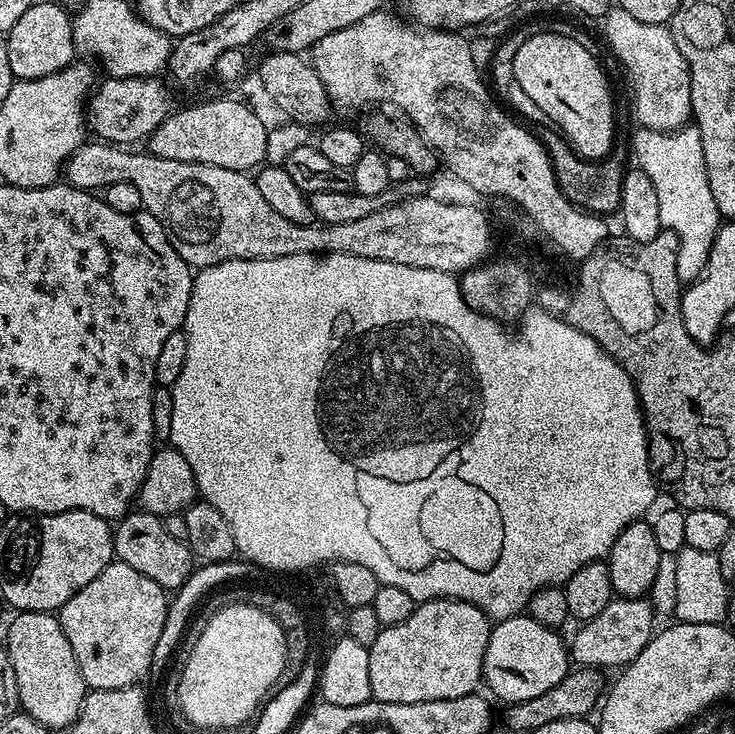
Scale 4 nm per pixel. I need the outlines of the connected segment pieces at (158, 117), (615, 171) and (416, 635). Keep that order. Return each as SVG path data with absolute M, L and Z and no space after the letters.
M154 76L138 78L104 78L95 85L86 105L86 120L101 141L117 146L136 146L147 141L154 130L173 111L168 101L168 88L163 79Z
M537 127L534 135L540 141L540 145L548 151L548 157L552 159L552 169L556 175L556 184L559 188L563 188L564 196L570 203L593 214L615 213L619 209L626 164L623 164L616 154L595 162L583 158L572 158L568 164L570 145L555 127Z
M426 600L417 603L414 614L406 622L389 628L381 627L368 649L370 658L370 690L373 700L394 703L422 703L435 699L462 698L473 695L481 687L484 655L490 642L493 621L478 606L465 600Z

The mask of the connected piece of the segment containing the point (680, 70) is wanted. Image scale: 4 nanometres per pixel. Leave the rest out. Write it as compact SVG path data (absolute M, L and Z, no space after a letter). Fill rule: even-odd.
M618 6L604 13L604 36L612 52L624 63L632 79L632 104L636 107L636 124L655 132L676 132L693 119L690 102L690 70L678 42L674 42L671 27L650 22L638 22Z

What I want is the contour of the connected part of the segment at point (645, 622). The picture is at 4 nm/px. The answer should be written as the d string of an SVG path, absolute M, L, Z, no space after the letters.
M638 596L614 598L598 614L598 618L590 618L579 625L576 637L570 640L570 660L573 665L582 668L623 669L652 641L654 629L657 627L656 616L652 613L651 599Z

